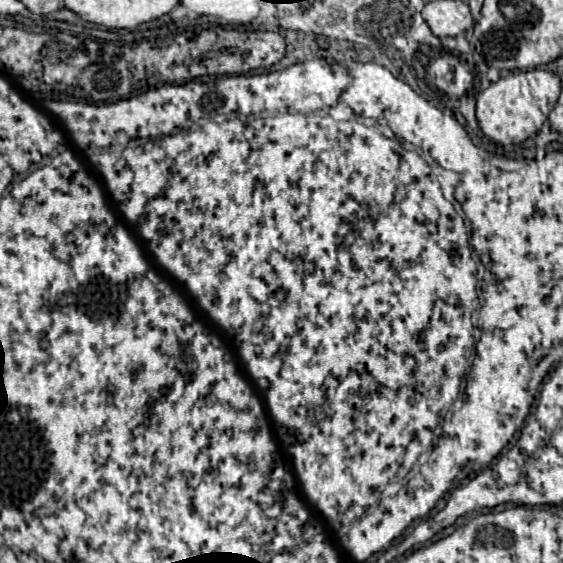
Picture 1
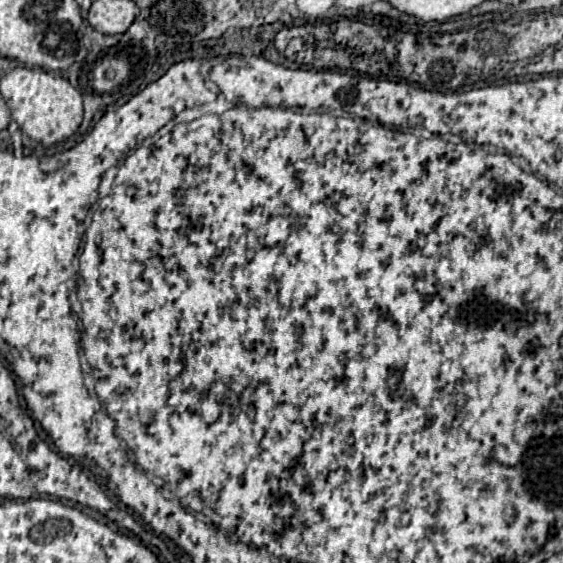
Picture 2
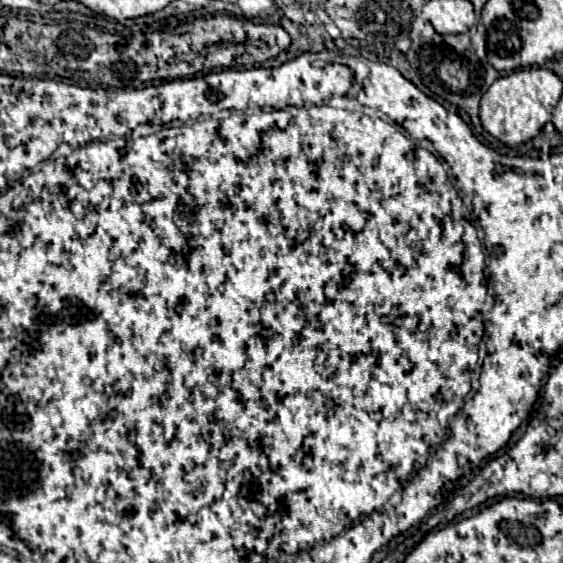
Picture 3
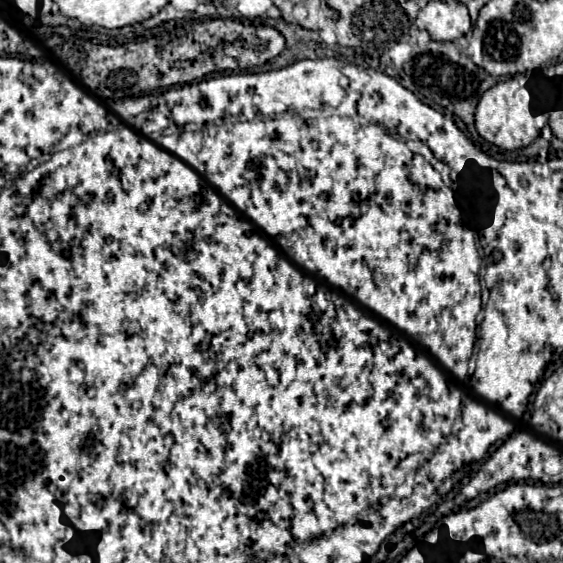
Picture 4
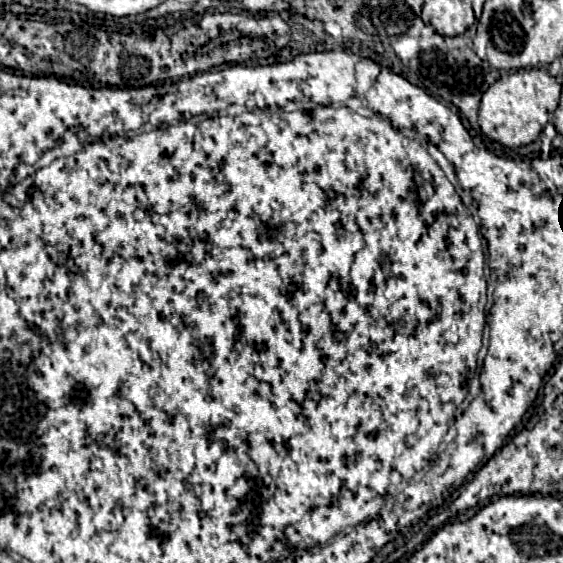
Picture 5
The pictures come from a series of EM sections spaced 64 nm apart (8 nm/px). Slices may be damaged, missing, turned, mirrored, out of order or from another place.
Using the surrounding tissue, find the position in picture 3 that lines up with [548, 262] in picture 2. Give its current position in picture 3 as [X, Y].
[14, 262]

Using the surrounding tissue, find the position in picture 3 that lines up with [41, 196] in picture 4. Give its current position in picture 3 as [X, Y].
[36, 202]

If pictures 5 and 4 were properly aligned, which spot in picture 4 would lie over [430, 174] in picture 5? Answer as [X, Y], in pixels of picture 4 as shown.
[425, 180]

